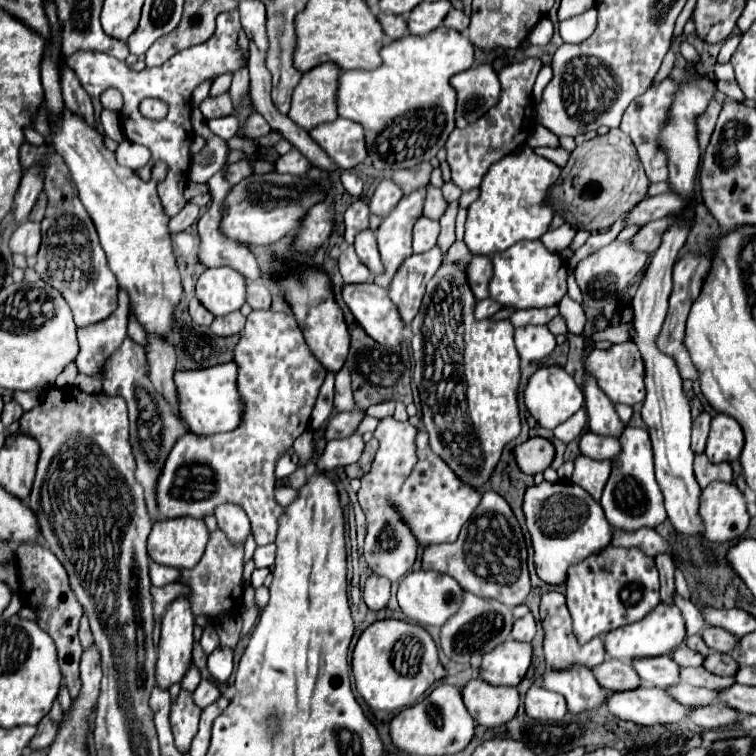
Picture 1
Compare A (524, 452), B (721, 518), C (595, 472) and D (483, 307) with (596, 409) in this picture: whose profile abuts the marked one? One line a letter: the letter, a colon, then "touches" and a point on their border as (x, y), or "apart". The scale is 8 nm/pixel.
A: apart
B: apart
C: apart
D: apart

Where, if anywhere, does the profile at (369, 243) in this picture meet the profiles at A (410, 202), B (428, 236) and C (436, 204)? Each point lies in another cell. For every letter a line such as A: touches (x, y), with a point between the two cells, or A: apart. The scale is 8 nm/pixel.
A: touches (379, 255)
B: apart
C: apart

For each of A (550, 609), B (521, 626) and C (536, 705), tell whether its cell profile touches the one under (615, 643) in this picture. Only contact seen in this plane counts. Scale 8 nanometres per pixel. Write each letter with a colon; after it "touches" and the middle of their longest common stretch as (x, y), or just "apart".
A: touches (604, 648)
B: apart
C: apart

